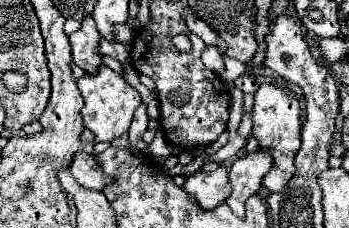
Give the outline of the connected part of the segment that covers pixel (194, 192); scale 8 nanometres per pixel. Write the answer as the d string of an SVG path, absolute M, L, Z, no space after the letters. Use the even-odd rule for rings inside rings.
M221 165L213 173L193 173L185 179L183 189L199 203L201 209L215 209L229 197L227 167Z

